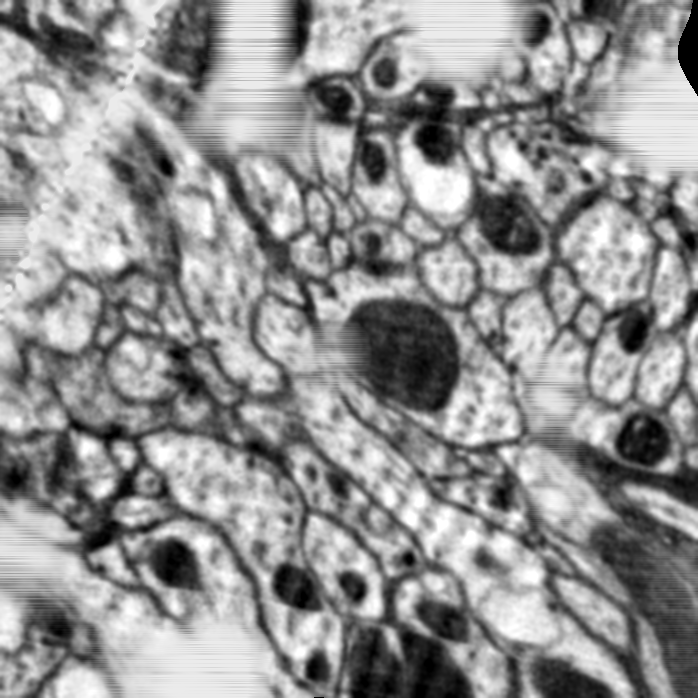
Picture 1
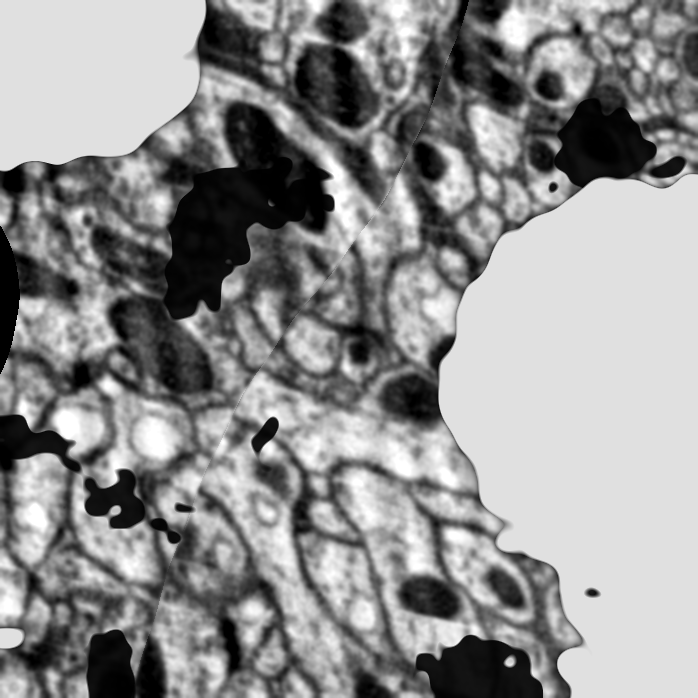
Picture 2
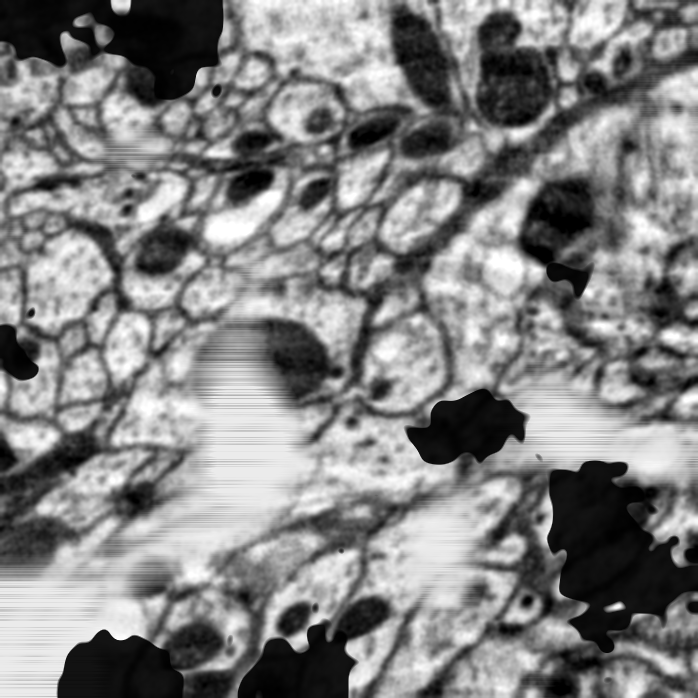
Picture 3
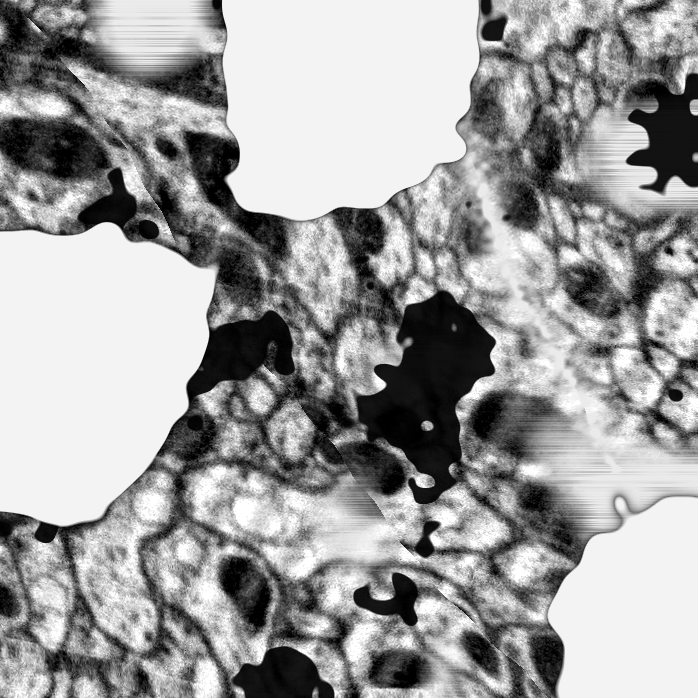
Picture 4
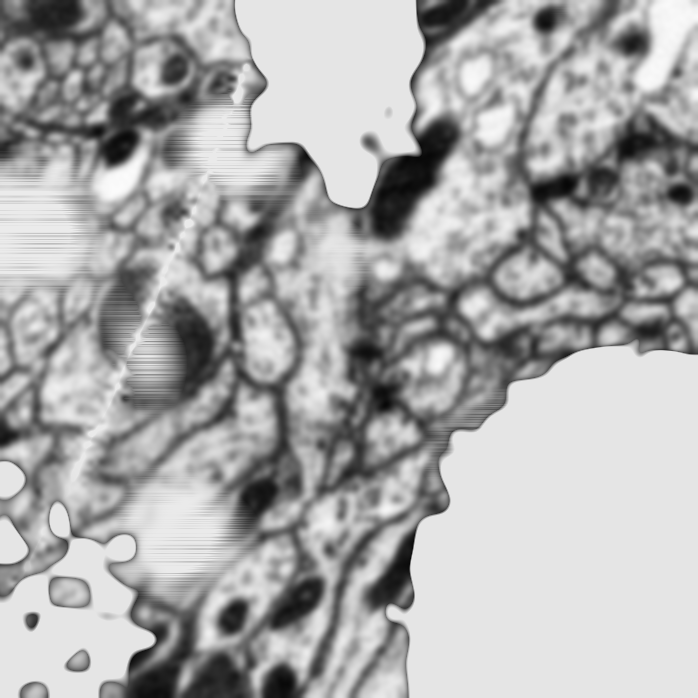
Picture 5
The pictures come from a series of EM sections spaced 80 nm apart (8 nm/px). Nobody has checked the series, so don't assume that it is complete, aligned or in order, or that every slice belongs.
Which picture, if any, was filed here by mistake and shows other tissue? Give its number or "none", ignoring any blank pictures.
none

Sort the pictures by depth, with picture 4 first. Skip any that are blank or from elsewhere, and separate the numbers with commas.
4, 2, 3, 1, 5

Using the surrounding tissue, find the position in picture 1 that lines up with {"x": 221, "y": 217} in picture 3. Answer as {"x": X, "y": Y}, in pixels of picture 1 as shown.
{"x": 449, "y": 175}

